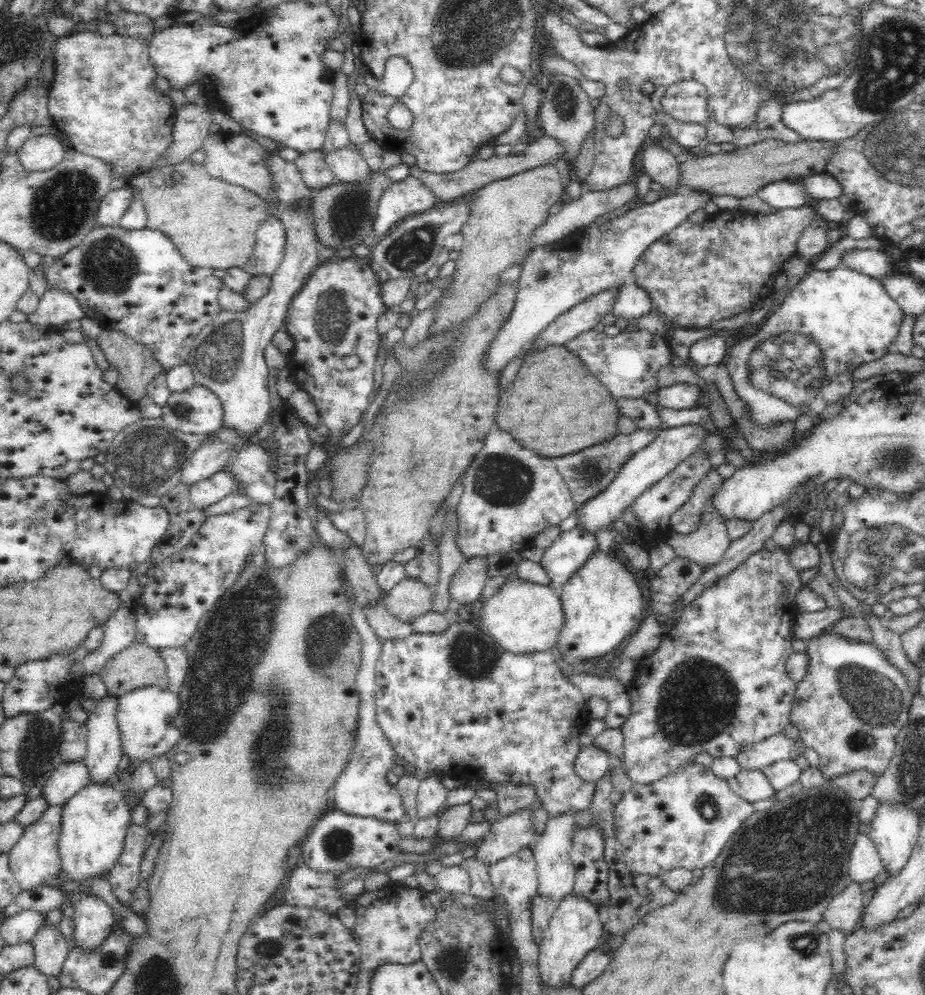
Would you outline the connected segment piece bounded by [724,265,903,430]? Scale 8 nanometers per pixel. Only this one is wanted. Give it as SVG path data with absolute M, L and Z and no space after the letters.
M838 265L832 270L811 269L809 273L806 273L801 279L798 279L798 282L790 289L786 296L783 296L782 302L778 303L764 318L762 324L756 324L748 332L744 331L744 338L740 338L730 348L730 352L727 354L727 361L724 363L728 369L735 395L745 404L745 414L749 416L749 419L755 426L765 428L765 430L768 430L774 424L782 424L786 418L782 418L782 414L776 414L776 398L778 398L778 400L784 400L790 408L796 408L798 414L802 411L802 414L811 416L816 420L820 419L822 412L830 404L842 400L853 389L854 379L852 379L852 372L858 366L872 362L889 353L889 349L895 342L895 337L901 325L903 315L901 312L902 309L899 307L899 304L890 298L890 295L884 290L882 283L877 278L862 274L856 270L850 270L841 265Z

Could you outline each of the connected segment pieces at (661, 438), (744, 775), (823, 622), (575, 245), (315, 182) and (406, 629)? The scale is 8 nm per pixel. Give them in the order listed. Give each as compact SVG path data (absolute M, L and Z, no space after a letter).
M688 424L677 427L667 427L658 432L652 442L643 449L631 454L621 466L621 469L613 476L609 485L604 487L597 495L575 507L577 516L576 527L596 534L601 530L612 530L612 522L622 519L624 512L634 501L655 482L672 472L672 469L686 458L696 447L699 447L702 437L708 433L701 426Z
M742 769L727 779L727 783L732 792L751 803L770 798L775 791L761 770Z
M824 608L818 612L800 612L792 620L790 631L796 640L809 640L809 638L825 632L847 615L850 615L848 610L838 611L830 608Z
M687 190L684 195L666 196L650 202L643 203L638 208L624 212L622 216L610 218L605 222L595 221L586 223L586 226L572 231L561 239L535 246L521 264L520 275L517 279L515 290L514 306L509 317L502 323L502 327L494 335L494 338L486 348L486 354L481 358L481 367L486 374L498 374L506 365L516 358L530 344L531 340L546 328L553 320L564 314L569 308L585 301L586 298L594 296L604 290L610 290L617 285L624 285L631 281L633 268L636 266L640 255L650 246L651 242L658 240L666 231L672 230L682 221L687 220L689 215L697 209L703 209L705 204L712 200L709 192L698 192Z
M320 149L310 150L306 153L298 153L293 160L308 187L319 189L336 180L333 172L323 161L322 155Z
M378 599L374 604L366 604L363 610L369 626L382 639L399 639L414 632L408 622L397 620L386 607L384 601Z

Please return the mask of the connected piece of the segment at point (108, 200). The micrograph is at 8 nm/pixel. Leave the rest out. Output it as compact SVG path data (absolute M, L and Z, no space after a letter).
M128 184L122 188L110 189L98 204L95 224L98 226L118 226L119 220L126 212L130 202L132 202L132 193Z

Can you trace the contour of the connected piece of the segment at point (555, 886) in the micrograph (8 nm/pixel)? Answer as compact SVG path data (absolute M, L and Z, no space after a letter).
M566 811L557 815L550 815L546 820L546 826L544 826L544 830L542 830L538 841L534 846L529 847L538 867L537 879L539 887L537 888L537 893L556 899L556 904L558 904L564 895L567 895L570 891L574 891L576 867L570 860L572 838L574 838L578 830L574 814L574 811Z

